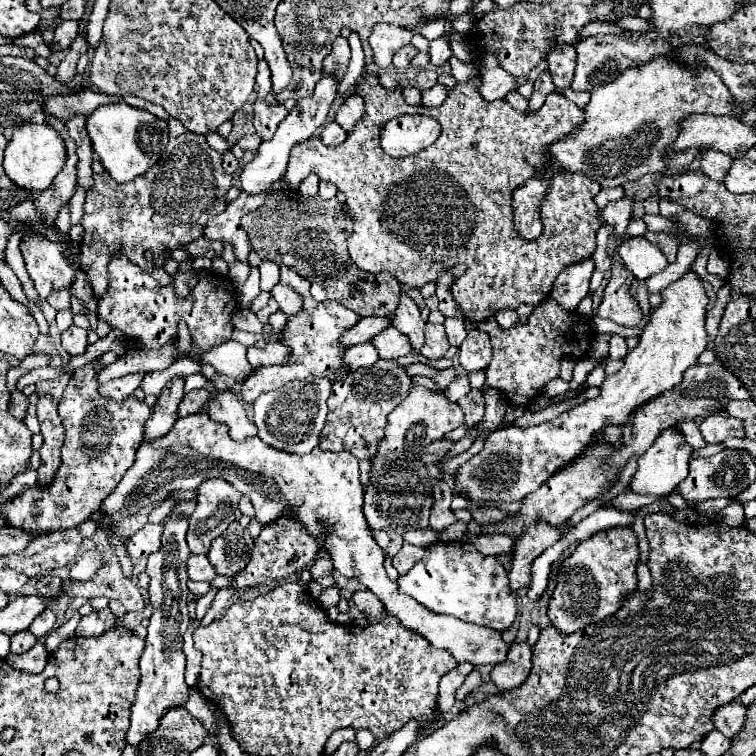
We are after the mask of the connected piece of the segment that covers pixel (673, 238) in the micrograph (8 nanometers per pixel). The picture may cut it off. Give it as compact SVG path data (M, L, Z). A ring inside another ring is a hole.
M647 232L643 238L649 240L651 244L657 244L663 250L663 254L667 254L667 260L675 262L677 248L679 248L679 236L677 234L671 234L671 232L659 232L659 234Z

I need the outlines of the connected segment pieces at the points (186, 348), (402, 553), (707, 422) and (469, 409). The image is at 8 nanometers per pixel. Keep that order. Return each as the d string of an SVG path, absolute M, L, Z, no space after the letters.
M181 321L178 325L178 343L177 350L181 356L186 356L192 347L192 338L184 321Z
M403 544L401 550L393 556L393 566L399 570L399 574L405 574L411 566L415 566L425 554L425 548L413 546L413 544Z
M721 410L709 414L701 422L699 430L701 430L703 438L707 442L711 442L711 444L719 444L729 436L735 436L735 438L743 438L745 436L743 422L739 422L739 418L733 418L727 412L721 412Z
M471 390L467 396L463 396L459 400L461 408L465 410L465 426L471 428L477 422L483 420L483 412L485 412L485 400L483 400L483 392L481 390Z

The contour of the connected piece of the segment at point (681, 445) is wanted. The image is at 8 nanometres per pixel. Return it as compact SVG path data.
M665 428L655 442L649 446L649 450L639 456L639 468L631 480L631 490L637 494L669 494L677 488L681 480L687 478L689 472L689 460L693 456L693 448L685 442L685 434L677 428Z

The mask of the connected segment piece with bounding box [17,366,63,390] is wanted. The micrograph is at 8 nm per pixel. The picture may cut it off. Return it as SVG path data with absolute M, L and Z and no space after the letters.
M45 366L45 368L35 368L35 370L31 370L29 374L25 374L25 376L17 382L17 390L23 390L27 384L37 384L37 382L41 382L41 380L53 380L53 378L57 378L61 372L63 372L61 368L49 368L49 366Z

